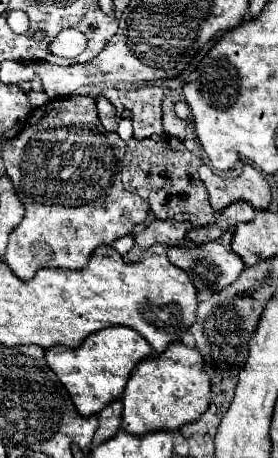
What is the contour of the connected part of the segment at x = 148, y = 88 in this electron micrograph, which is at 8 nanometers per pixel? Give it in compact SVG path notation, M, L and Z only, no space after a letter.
M143 85L133 91L105 89L105 97L115 105L117 113L131 111L133 137L145 139L153 135L163 135L163 89L155 85Z

